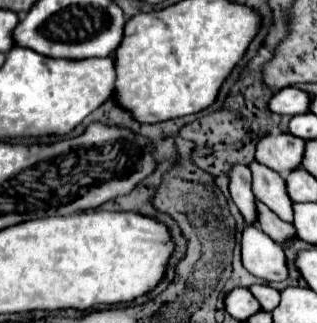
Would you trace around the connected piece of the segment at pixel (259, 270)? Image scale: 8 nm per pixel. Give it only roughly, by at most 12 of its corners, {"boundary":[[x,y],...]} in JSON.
{"boundary":[[255,225],[243,229],[241,261],[263,281],[289,273],[283,249]]}

